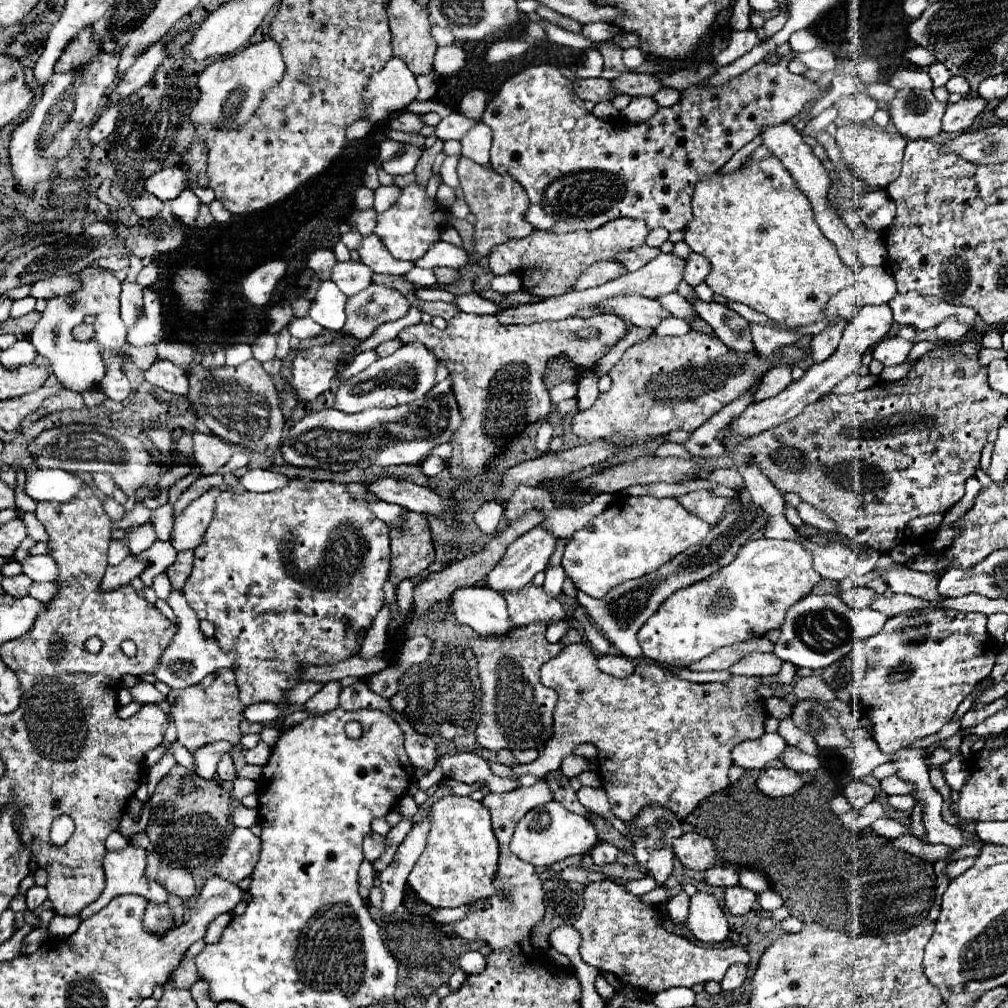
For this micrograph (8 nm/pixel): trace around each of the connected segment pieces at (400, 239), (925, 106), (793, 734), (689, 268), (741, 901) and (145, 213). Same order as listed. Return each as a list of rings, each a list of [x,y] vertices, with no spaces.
[[[412,183],[402,189],[398,201],[386,209],[384,213],[376,215],[376,229],[374,233],[380,237],[380,241],[386,245],[386,249],[396,257],[404,261],[414,261],[422,257],[434,243],[440,241],[440,233],[448,223],[446,207],[438,201],[426,199],[426,187],[420,183]]]
[[[902,89],[890,105],[892,121],[900,135],[908,139],[930,139],[942,131],[946,103],[940,103],[932,91]]]
[[[790,717],[780,721],[778,733],[780,733],[780,737],[786,741],[786,745],[794,745],[794,747],[802,749],[802,751],[808,753],[808,755],[820,755],[820,747],[818,747],[816,741],[812,739],[812,735],[804,733],[802,729],[798,729]]]
[[[690,253],[686,257],[686,267],[684,267],[684,281],[692,287],[696,287],[698,283],[704,283],[704,277],[710,271],[710,263],[706,257],[698,255],[698,253]]]
[[[734,885],[730,889],[726,889],[726,907],[730,909],[732,915],[744,915],[754,907],[756,901],[756,893],[752,893],[750,889],[742,887],[742,885]]]
[[[146,189],[140,193],[140,197],[138,197],[138,203],[134,203],[132,205],[132,211],[140,217],[140,219],[152,219],[152,217],[156,217],[156,215],[160,215],[160,211],[162,211],[162,201],[160,199],[156,199],[154,195],[150,195]]]

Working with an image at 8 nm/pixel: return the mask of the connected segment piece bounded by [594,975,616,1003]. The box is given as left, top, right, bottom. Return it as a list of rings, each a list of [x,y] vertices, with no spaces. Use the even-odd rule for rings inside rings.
[[[598,975],[598,977],[596,977],[594,987],[596,987],[596,991],[598,991],[598,995],[602,997],[602,1001],[604,1001],[604,1003],[610,1003],[610,999],[616,995],[614,987],[612,987],[612,985],[606,981],[606,977],[602,977],[602,975]]]

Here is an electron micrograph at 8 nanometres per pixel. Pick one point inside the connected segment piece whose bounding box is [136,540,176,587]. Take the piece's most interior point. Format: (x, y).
(161, 555)

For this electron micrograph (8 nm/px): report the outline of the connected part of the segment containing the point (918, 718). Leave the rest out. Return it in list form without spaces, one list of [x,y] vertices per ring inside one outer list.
[[[942,607],[914,609],[890,617],[890,621],[884,625],[884,629],[878,635],[898,633],[904,639],[902,643],[894,643],[894,639],[878,639],[878,643],[874,643],[872,649],[868,647],[870,651],[866,653],[868,669],[860,681],[860,699],[866,707],[868,719],[872,721],[874,741],[878,743],[882,753],[894,753],[902,747],[910,747],[916,739],[938,733],[942,725],[946,725],[954,717],[958,705],[974,689],[974,685],[992,671],[998,647],[988,637],[986,623],[988,617],[984,617],[982,613],[962,613]]]

